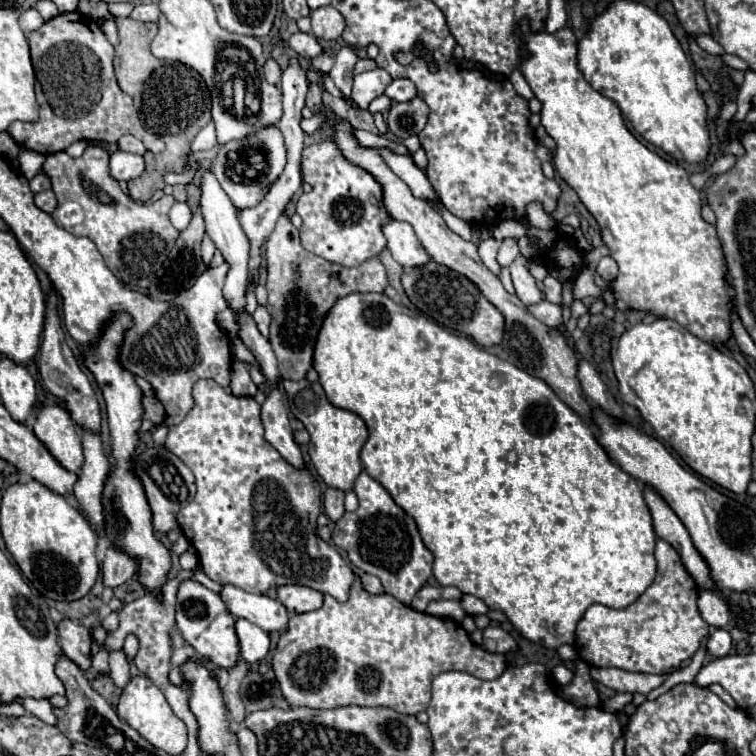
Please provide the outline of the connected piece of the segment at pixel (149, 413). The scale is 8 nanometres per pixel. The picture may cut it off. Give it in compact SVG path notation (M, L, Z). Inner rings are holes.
M141 377L137 379L137 385L139 385L141 391L143 391L143 401L141 401L143 411L145 411L145 413L143 413L143 419L147 419L147 421L151 421L151 423L161 423L163 417L165 417L165 411L163 411L163 405L159 403L159 399L155 397L151 385L147 385L147 381L143 381Z

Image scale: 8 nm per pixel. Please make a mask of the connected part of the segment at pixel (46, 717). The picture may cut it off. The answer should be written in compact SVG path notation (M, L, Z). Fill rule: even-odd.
M17 697L15 703L21 703L29 713L33 713L37 719L41 719L47 725L57 725L57 717L53 715L53 707L47 699L31 699L31 697Z

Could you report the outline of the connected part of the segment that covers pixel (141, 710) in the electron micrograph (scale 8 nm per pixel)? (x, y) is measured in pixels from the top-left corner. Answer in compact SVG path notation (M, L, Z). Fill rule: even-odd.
M133 677L119 699L117 715L127 721L143 739L147 739L153 747L167 751L169 755L183 753L187 745L187 727L183 721L173 713L173 709L167 705L167 699L163 697L161 689L147 677Z

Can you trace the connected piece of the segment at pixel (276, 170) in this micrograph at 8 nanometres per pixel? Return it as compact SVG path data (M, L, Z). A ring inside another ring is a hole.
M271 127L271 129L261 129L243 141L227 143L213 161L213 173L217 175L219 185L229 195L233 205L237 209L247 209L255 207L269 193L271 185L283 173L285 161L287 157L285 157L283 135L277 127Z

